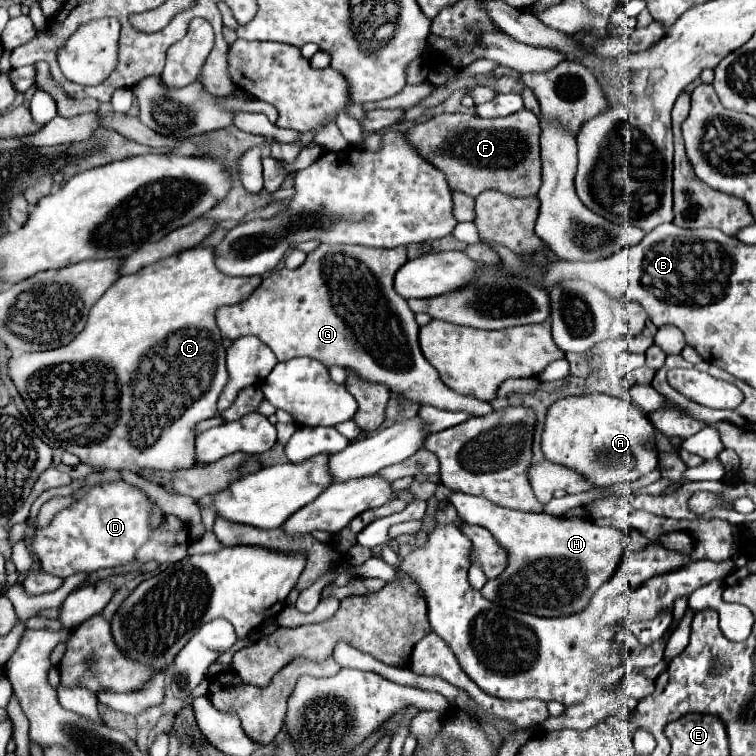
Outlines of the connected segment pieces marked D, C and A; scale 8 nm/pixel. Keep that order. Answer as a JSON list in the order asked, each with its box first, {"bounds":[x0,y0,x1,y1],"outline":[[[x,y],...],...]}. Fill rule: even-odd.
[{"bounds":[31,480,155,578],"outline":[[[125,480],[97,484],[73,500],[71,506],[57,512],[49,526],[35,530],[31,536],[31,554],[39,560],[43,572],[59,578],[129,564],[153,532],[149,522],[153,506],[155,502],[141,488]]]},{"bounds":[7,248,261,472],"outline":[[[191,248],[185,250],[181,254],[169,256],[153,266],[141,268],[137,274],[131,276],[121,276],[95,304],[93,310],[89,310],[89,318],[85,328],[81,330],[81,334],[77,334],[77,338],[73,338],[73,342],[69,342],[67,346],[61,346],[57,350],[49,350],[49,352],[31,352],[31,354],[13,354],[7,362],[9,368],[9,378],[13,380],[17,392],[23,396],[23,402],[29,410],[29,414],[33,416],[35,424],[43,430],[51,434],[51,442],[55,442],[57,446],[61,446],[63,450],[75,454],[81,458],[81,462],[91,464],[95,468],[107,470],[121,470],[121,468],[129,468],[131,472],[137,472],[139,468],[155,468],[155,470],[179,470],[179,468],[189,468],[195,464],[193,458],[193,442],[195,442],[195,426],[201,420],[209,420],[213,416],[217,416],[217,400],[223,392],[223,388],[227,386],[227,368],[225,368],[225,346],[221,340],[221,334],[217,330],[215,324],[215,312],[221,306],[229,306],[229,304],[237,304],[243,302],[257,286],[261,284],[259,276],[251,276],[251,278],[233,278],[233,276],[225,276],[215,268],[215,254],[213,248]]]},{"bounds":[541,394,657,488],"outline":[[[607,394],[567,396],[553,402],[547,410],[541,448],[547,460],[571,466],[591,480],[593,486],[607,488],[633,482],[657,466],[657,452],[643,446],[645,438],[653,438],[651,434],[651,422],[627,400]]]}]

